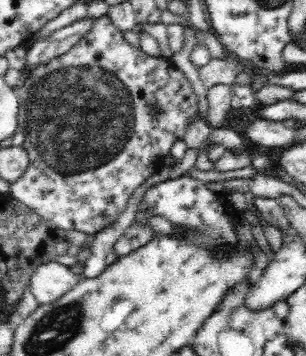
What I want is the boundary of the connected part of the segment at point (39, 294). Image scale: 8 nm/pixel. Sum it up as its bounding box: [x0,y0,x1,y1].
[29,261,78,305]

